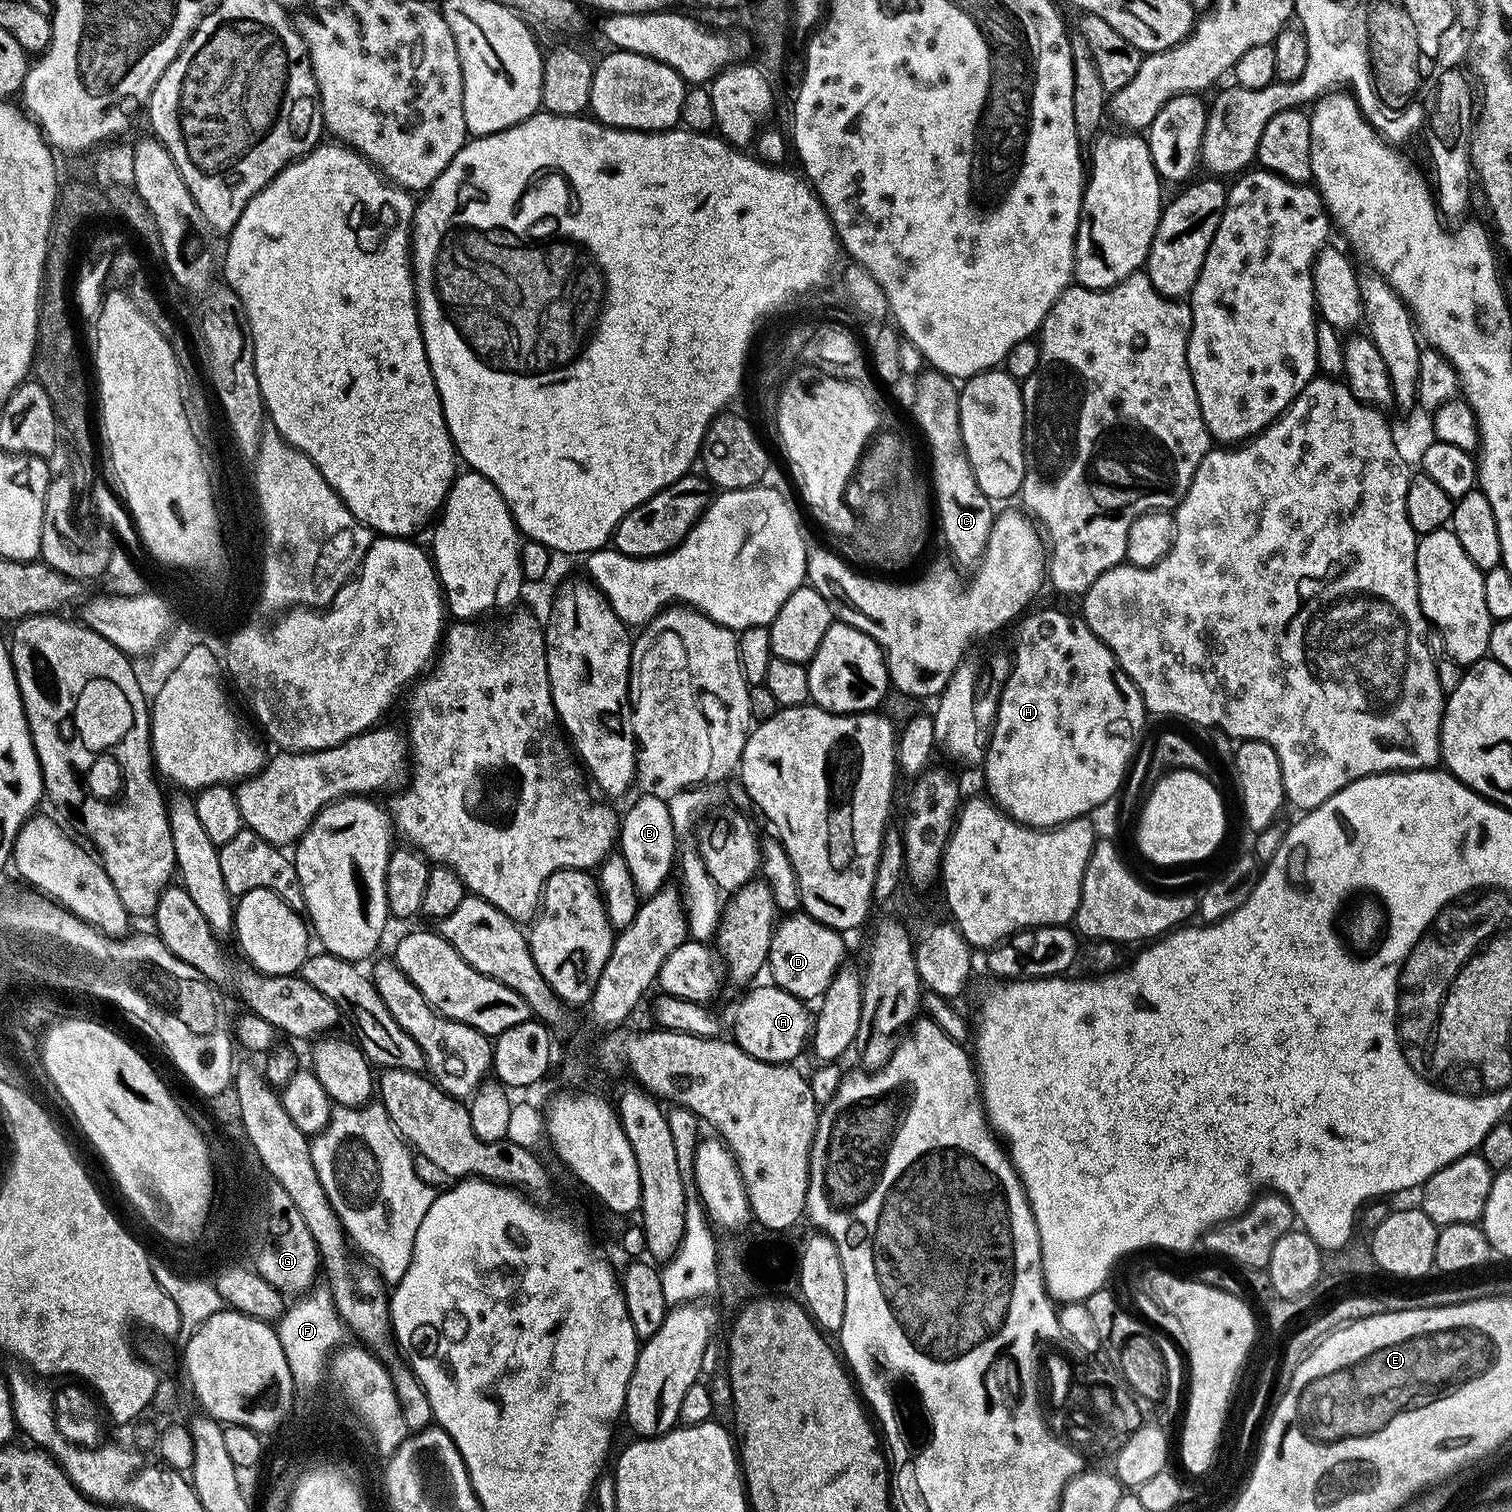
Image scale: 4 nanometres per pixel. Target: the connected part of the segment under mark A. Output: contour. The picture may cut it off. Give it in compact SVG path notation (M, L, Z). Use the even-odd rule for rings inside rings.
M765 982L761 988L751 988L741 998L736 1017L732 1020L731 1035L735 1044L762 1062L792 1064L795 1056L810 1044L814 1016L811 1011L808 1013L809 1005L771 982Z

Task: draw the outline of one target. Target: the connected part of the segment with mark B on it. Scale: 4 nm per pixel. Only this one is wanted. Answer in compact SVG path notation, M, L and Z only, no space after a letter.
M643 793L621 817L618 826L618 850L626 860L635 888L642 896L649 896L665 887L666 878L673 873L678 854L678 837L673 830L667 801L656 795Z

